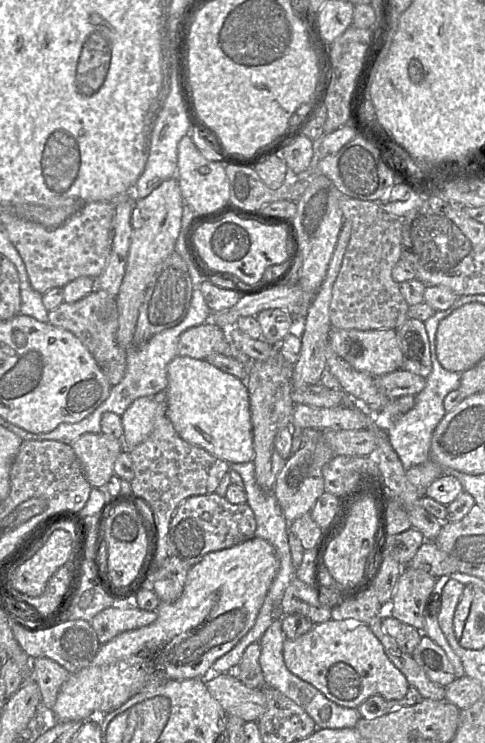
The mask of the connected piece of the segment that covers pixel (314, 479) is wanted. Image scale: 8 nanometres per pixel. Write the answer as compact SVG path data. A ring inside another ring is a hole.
M304 429L302 446L286 461L274 486L274 495L288 523L310 513L317 499L325 492L322 470L333 458L334 453L323 440L322 430Z

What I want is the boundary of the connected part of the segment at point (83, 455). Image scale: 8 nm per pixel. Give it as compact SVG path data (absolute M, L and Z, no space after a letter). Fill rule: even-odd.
M85 433L72 444L83 468L86 479L92 487L105 486L114 474L114 463L125 449L122 439L104 433Z

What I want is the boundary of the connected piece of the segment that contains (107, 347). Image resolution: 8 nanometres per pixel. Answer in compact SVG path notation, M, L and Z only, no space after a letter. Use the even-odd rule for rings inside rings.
M95 289L74 303L62 302L57 308L48 311L48 323L77 337L92 354L111 386L120 383L126 371L126 350L116 342L118 309L115 297L103 290Z

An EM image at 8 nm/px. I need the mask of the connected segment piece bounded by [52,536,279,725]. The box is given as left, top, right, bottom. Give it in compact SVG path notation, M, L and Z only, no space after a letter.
M256 536L230 548L207 553L198 563L190 567L187 573L183 592L180 597L172 603L160 602L156 609L157 619L152 624L134 630L125 631L115 636L112 640L100 646L97 654L87 667L76 673L69 674L66 681L62 684L56 702L52 708L53 716L57 721L85 722L86 720L92 720L97 721L99 725L98 716L105 716L108 712L119 708L131 697L142 692L145 687L158 687L167 681L206 679L211 674L211 667L214 662L228 653L254 626L257 615L263 605L278 569L279 560L274 547L268 541Z

